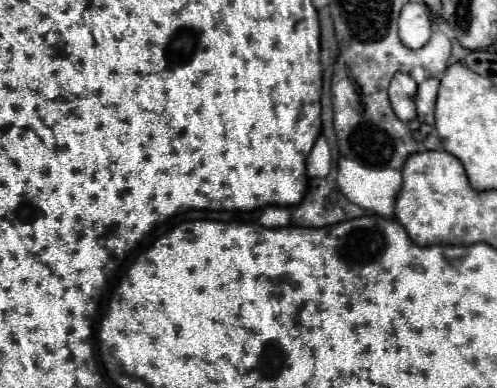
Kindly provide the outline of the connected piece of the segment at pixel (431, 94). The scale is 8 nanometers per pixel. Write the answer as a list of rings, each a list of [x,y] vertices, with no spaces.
[[[427,78],[417,86],[415,94],[415,106],[417,106],[417,120],[423,124],[433,124],[433,114],[435,114],[435,100],[437,100],[437,88],[439,80],[437,78]]]

